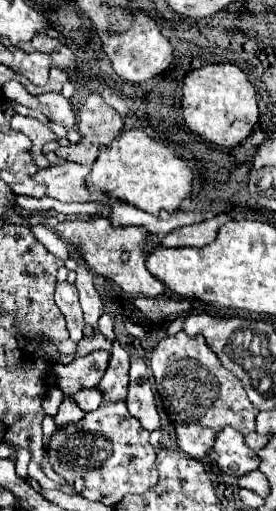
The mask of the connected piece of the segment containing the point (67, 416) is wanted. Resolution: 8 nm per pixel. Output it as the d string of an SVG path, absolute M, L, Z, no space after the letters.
M66 395L63 398L63 402L61 402L61 406L59 406L57 416L55 416L55 424L57 424L57 426L65 426L65 424L69 424L69 422L81 420L83 414L85 414L85 412L73 402L73 398Z

